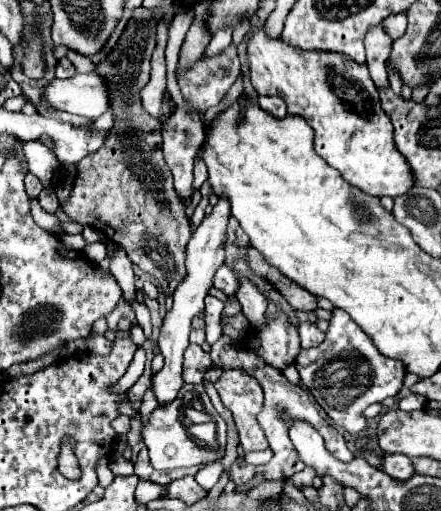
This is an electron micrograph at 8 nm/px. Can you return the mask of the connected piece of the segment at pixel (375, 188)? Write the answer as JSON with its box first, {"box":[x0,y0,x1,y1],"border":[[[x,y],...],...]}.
{"box":[247,26,413,198],"border":[[[257,26],[247,34],[247,60],[251,84],[257,94],[281,96],[291,114],[301,114],[315,130],[315,152],[337,168],[347,182],[367,194],[391,198],[405,194],[413,186],[411,170],[393,144],[393,126],[381,108],[367,64],[357,64],[355,60],[339,56],[339,52],[303,52],[303,48],[293,48],[279,38],[271,38],[265,32],[265,26]]]}

